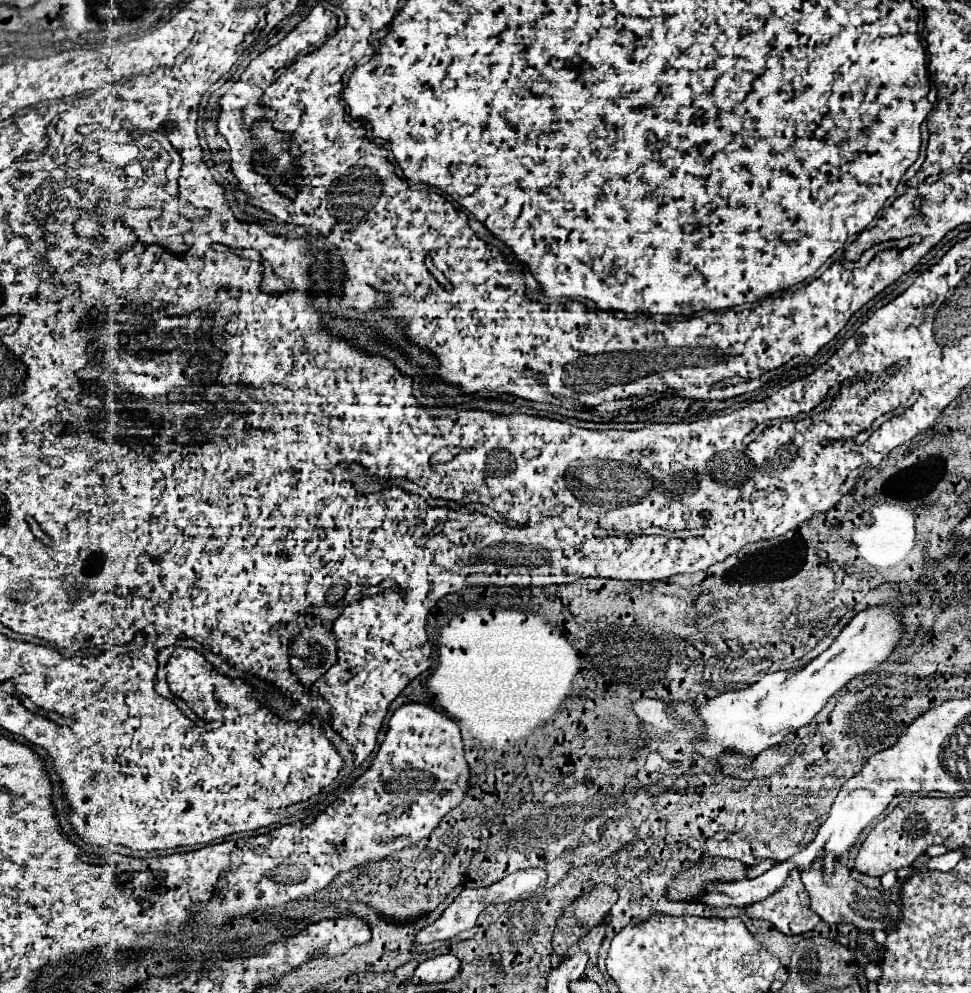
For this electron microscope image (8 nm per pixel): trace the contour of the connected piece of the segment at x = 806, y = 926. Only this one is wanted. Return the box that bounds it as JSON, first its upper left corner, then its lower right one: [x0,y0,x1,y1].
[746,871,820,935]

